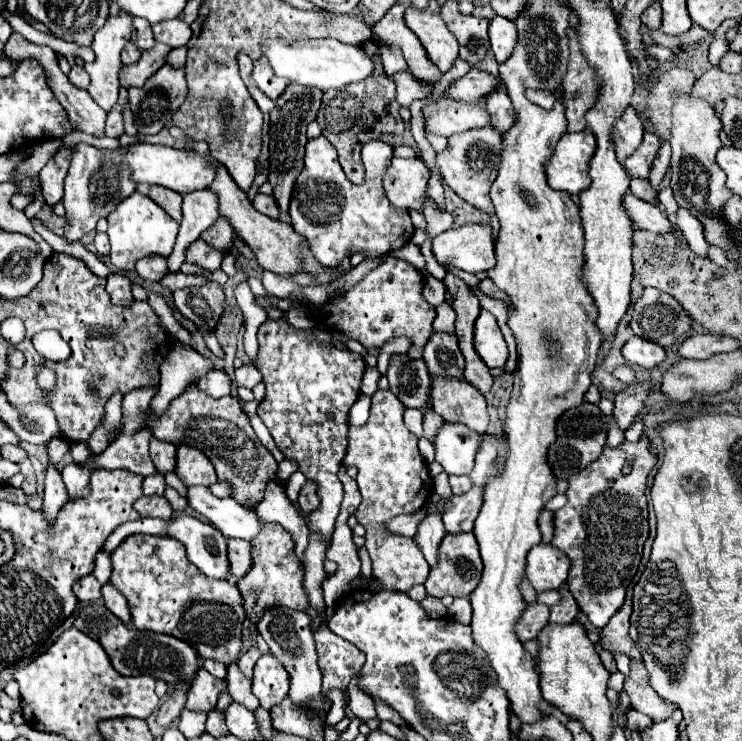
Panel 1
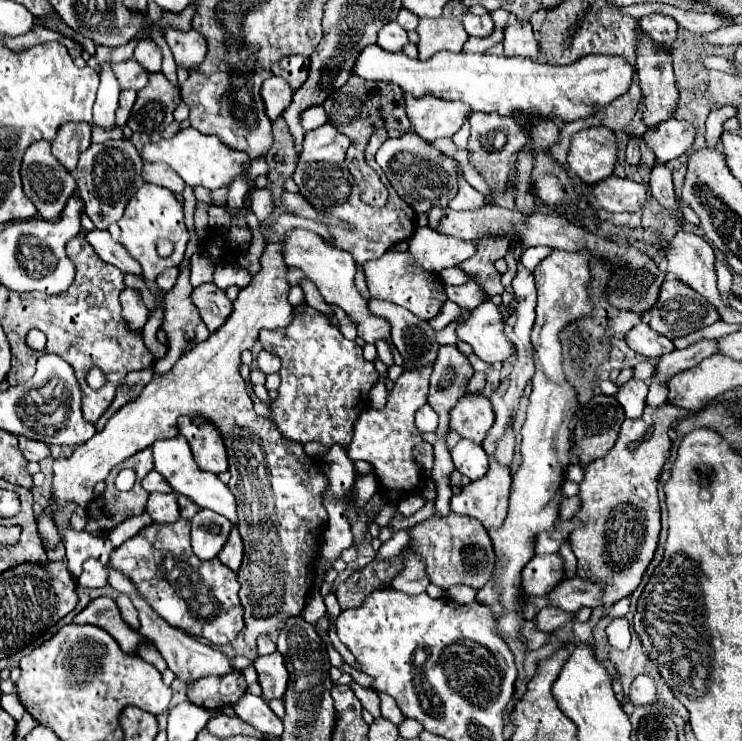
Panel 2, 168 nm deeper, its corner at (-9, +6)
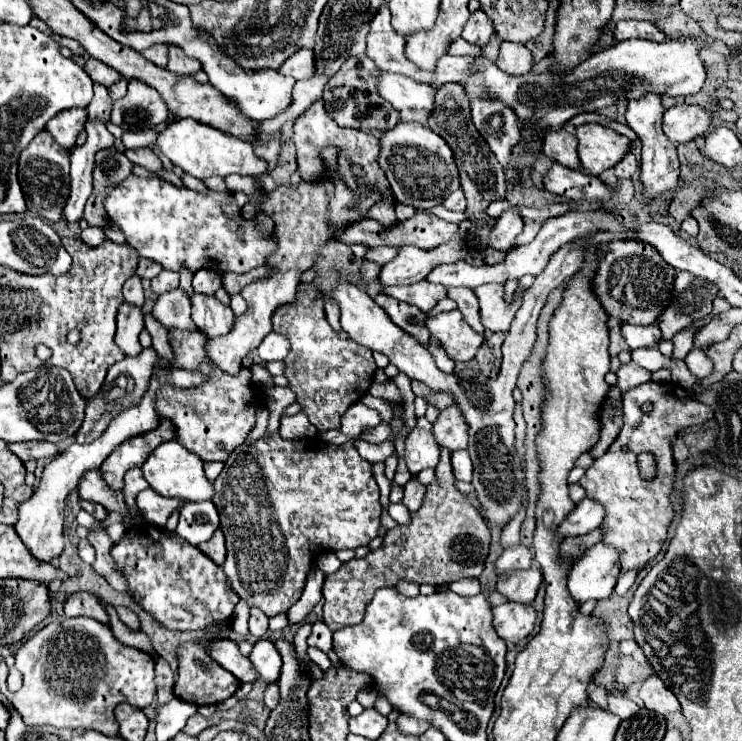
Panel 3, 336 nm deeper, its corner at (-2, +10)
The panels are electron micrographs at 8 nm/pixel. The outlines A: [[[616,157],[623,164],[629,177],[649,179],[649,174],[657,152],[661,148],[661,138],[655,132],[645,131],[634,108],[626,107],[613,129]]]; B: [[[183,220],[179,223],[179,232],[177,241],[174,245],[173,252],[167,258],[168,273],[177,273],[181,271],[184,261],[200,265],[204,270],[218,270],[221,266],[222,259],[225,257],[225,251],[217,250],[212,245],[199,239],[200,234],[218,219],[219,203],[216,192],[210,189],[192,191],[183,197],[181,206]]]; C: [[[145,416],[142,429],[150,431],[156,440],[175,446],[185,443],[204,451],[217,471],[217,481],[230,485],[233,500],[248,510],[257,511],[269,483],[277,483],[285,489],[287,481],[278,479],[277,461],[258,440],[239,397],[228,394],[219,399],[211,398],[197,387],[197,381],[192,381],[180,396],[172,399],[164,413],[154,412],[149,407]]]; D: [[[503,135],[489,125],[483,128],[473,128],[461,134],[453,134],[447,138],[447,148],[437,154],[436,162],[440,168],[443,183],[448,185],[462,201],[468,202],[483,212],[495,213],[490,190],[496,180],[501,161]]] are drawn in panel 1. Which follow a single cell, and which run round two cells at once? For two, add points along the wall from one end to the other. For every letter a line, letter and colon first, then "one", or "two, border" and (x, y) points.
A: two, border (645, 131), (642, 134), (638, 147), (624, 161), (623, 165)
B: two, border (199, 239), (196, 239), (185, 251), (186, 260)
C: one
D: one

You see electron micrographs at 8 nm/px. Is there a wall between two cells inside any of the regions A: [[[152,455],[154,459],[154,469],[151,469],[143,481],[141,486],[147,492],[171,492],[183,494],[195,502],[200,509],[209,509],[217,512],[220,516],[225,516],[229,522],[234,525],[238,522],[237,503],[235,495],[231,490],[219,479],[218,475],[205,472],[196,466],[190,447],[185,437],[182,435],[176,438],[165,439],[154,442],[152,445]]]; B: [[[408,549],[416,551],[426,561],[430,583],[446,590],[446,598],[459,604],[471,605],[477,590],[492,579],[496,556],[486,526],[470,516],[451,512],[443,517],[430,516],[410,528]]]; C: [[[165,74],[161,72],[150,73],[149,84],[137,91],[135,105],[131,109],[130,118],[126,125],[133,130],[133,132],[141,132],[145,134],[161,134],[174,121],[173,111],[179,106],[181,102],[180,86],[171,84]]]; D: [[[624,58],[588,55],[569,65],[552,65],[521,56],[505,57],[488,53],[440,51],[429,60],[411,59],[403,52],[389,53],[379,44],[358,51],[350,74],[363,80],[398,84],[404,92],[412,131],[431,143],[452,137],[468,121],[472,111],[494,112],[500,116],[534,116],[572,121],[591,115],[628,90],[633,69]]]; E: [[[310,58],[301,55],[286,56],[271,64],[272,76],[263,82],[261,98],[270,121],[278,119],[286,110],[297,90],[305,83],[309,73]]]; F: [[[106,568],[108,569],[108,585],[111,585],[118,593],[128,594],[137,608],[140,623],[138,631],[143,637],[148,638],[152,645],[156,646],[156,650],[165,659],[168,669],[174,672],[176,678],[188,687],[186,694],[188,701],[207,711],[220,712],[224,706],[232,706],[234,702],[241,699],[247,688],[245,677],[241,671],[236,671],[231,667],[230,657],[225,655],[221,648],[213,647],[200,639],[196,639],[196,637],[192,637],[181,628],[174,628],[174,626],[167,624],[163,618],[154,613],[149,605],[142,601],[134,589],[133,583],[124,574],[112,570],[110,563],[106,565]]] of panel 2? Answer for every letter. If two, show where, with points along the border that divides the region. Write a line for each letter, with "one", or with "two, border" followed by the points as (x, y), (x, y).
A: two, border (153, 469), (168, 482), (172, 490)
B: two, border (446, 591), (457, 584), (468, 585), (476, 591)
C: one
D: two, border (404, 94), (407, 93), (412, 97), (429, 94), (448, 100), (463, 101), (471, 111)
E: two, border (272, 75), (281, 77), (293, 90)
F: two, border (234, 670), (224, 674), (205, 675), (195, 680), (188, 687)

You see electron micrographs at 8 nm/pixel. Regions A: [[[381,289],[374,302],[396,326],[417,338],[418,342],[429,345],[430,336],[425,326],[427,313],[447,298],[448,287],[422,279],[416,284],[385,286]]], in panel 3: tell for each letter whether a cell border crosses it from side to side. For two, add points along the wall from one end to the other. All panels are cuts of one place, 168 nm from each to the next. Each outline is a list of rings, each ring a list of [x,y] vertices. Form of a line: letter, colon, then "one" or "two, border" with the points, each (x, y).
A: two, border (382, 292), (413, 304), (426, 313)

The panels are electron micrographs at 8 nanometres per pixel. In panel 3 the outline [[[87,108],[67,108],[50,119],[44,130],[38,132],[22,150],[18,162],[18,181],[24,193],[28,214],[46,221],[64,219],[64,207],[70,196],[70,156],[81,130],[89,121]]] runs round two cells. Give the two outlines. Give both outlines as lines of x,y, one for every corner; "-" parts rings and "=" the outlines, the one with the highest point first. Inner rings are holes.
67,108
50,119
45,130
50,132
57,144
73,149
78,134
85,130
86,122
89,120
87,108
=
48,130
38,132
22,150
18,162
18,181
24,193
28,214
46,221
64,219
64,207
70,196
70,156
72,149
60,146

